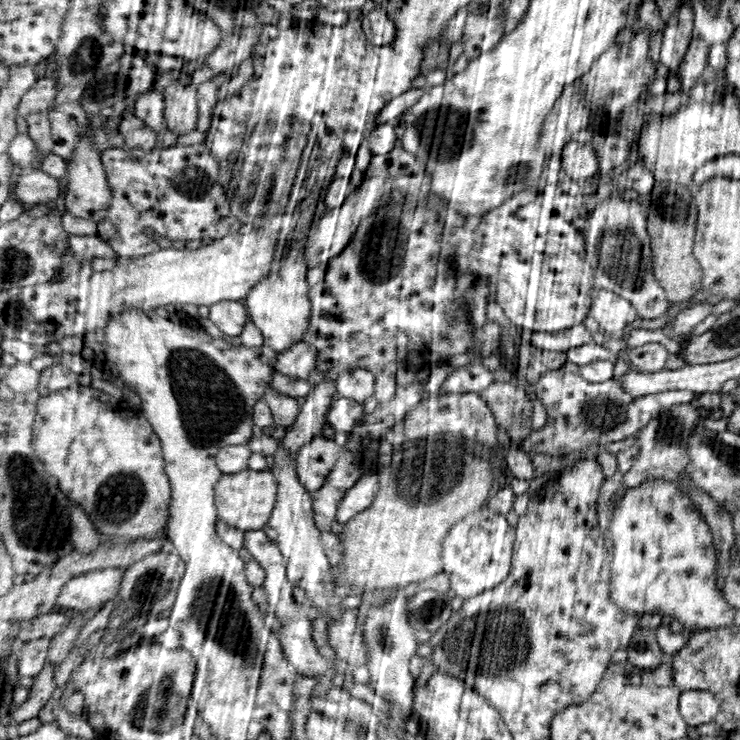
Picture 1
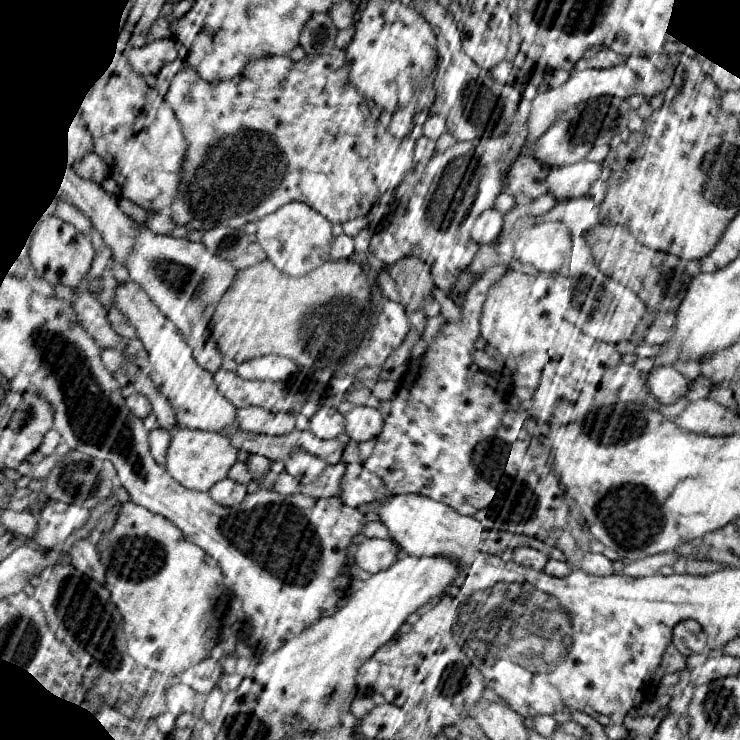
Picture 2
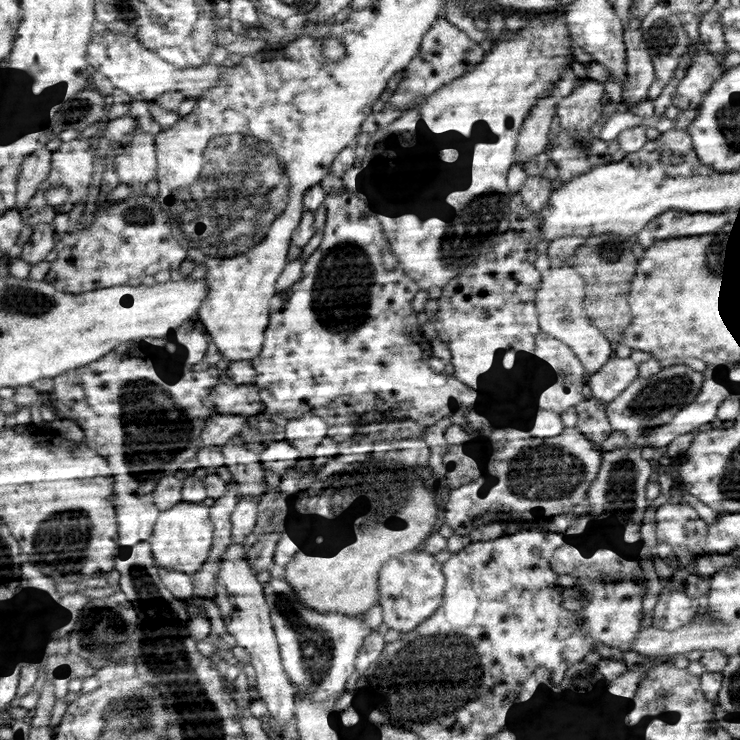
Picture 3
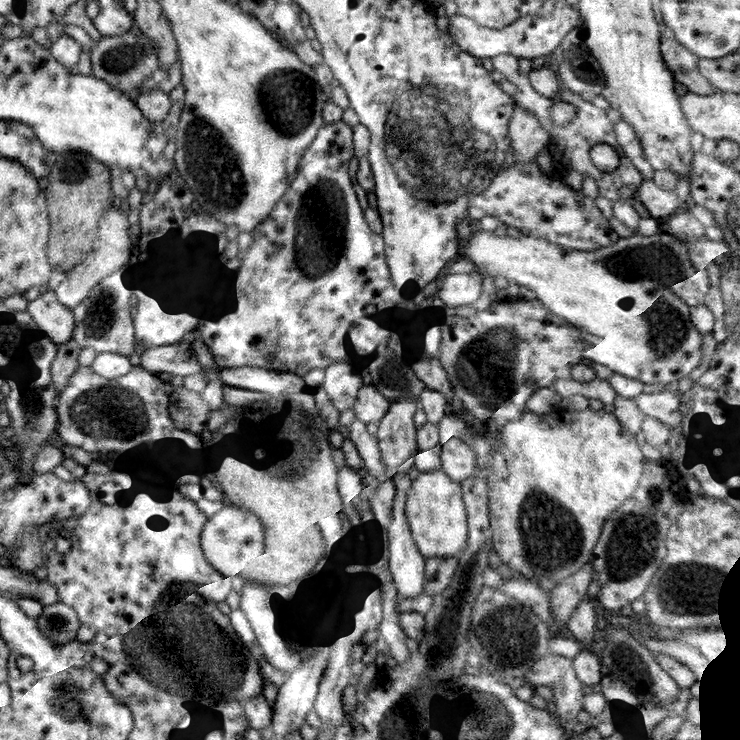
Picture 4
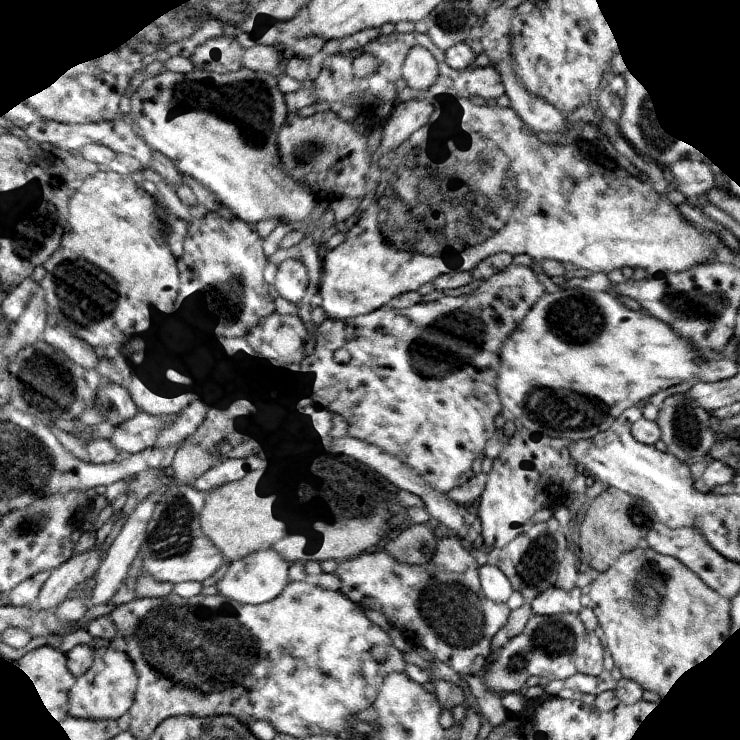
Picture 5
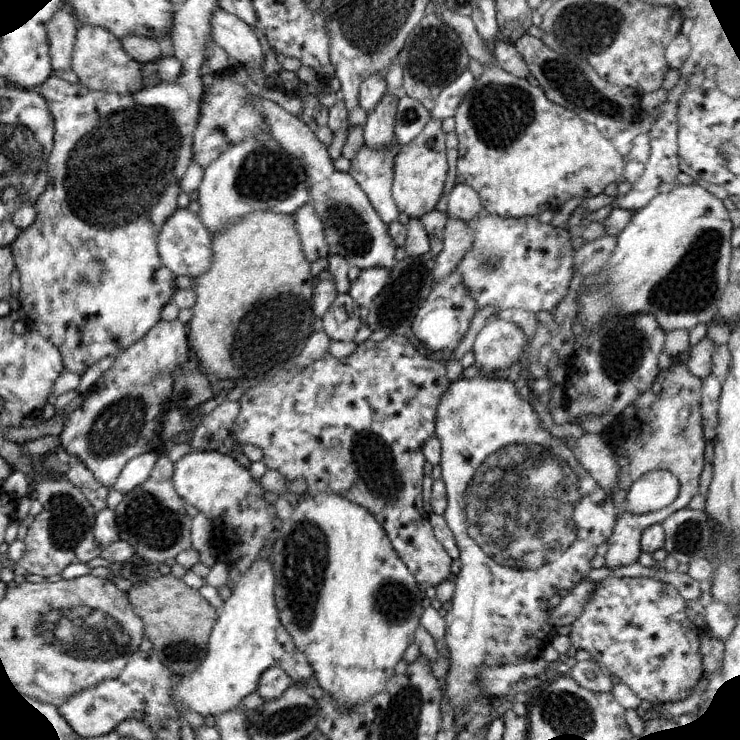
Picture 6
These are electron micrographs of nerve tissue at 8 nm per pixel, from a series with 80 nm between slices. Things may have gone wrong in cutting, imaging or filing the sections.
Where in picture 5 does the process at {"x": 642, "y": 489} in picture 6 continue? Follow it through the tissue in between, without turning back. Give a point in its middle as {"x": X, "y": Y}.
{"x": 419, "y": 69}

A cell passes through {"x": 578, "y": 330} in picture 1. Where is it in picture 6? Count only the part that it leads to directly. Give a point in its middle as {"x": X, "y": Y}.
{"x": 355, "y": 425}

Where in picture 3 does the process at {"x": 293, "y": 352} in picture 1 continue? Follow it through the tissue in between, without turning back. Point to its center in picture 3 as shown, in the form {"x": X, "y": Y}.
{"x": 245, "y": 400}

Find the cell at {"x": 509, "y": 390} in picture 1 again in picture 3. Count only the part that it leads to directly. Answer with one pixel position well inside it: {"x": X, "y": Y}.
{"x": 465, "y": 464}

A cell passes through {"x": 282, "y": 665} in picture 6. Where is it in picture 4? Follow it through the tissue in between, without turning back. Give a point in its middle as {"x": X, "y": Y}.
{"x": 27, "y": 83}

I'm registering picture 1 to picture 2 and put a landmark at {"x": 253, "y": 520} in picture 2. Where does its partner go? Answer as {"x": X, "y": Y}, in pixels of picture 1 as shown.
{"x": 215, "y": 426}

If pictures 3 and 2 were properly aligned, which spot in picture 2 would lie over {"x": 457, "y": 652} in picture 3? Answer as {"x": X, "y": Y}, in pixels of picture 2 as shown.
{"x": 275, "y": 163}

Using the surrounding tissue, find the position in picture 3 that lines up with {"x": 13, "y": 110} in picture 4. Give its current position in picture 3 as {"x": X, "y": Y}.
{"x": 674, "y": 200}

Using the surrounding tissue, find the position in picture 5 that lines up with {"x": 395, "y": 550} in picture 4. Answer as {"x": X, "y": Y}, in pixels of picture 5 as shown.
{"x": 165, "y": 435}

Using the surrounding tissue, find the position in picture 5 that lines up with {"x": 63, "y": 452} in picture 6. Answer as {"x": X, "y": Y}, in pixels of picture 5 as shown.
{"x": 478, "y": 666}

